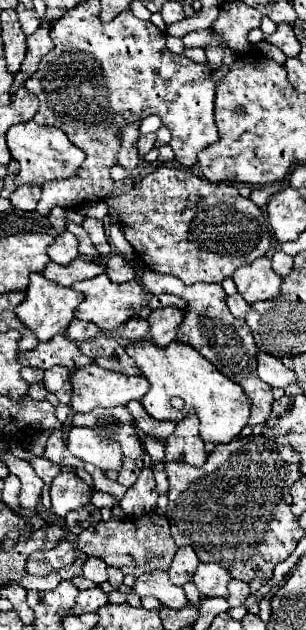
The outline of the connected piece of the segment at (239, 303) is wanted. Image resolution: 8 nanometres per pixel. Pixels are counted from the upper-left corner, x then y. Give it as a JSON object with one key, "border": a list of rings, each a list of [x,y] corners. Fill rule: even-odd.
{"border":[[[240,294],[226,296],[226,304],[228,304],[230,312],[234,314],[234,318],[238,318],[238,320],[244,320],[244,316],[246,316],[248,310],[250,310],[250,304],[248,304]]]}

